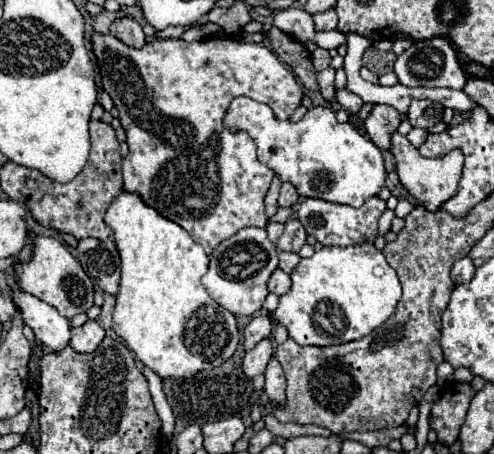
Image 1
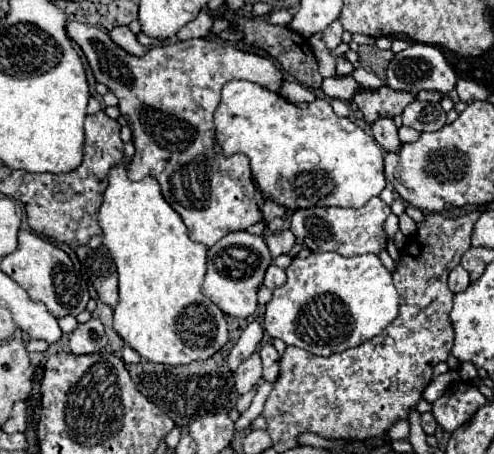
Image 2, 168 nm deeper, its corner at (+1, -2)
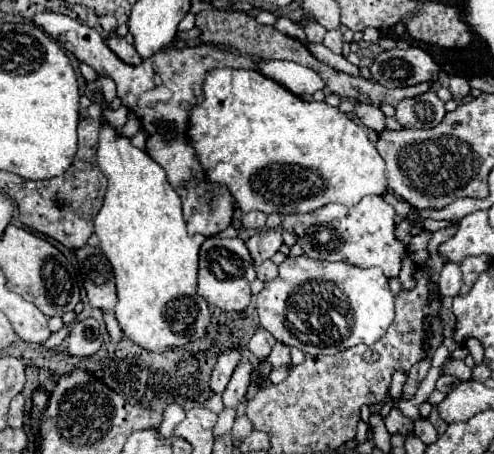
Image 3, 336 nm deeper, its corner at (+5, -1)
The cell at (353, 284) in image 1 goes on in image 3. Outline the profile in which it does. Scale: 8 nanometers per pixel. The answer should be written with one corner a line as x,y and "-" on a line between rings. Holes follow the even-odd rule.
287,256
279,264
279,274
275,280
269,280
265,288
257,294
257,312
259,326
269,330
277,340
287,346
295,346
305,354
337,354
357,344
375,344
385,336
391,326
393,312
393,294
389,290
389,280
379,268
357,268
345,262
323,262
311,260
307,256
291,258

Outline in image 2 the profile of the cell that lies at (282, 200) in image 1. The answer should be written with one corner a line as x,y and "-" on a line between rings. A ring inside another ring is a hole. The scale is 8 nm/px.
267,199
261,211
263,211
263,219
269,223
269,221
275,219
275,217
283,217
287,209
285,209
285,207
279,207
279,203
275,203
273,199

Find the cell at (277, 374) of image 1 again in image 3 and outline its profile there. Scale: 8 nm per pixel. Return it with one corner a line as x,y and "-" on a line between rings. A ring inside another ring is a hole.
259,328
259,330
253,334
253,338
249,340
249,350
251,350
259,360
263,360
263,358
271,352
273,344
275,344
273,334
267,332
267,330
263,330
263,328

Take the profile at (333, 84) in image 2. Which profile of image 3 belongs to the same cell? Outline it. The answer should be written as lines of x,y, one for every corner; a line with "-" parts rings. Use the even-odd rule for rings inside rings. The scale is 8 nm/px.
261,60
257,66
259,66
261,74
283,84
293,94
313,94
313,92
325,88
325,82
319,78
319,74
315,74
311,68
301,66
297,62

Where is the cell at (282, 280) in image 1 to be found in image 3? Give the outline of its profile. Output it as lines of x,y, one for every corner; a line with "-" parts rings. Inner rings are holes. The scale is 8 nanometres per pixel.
265,260
265,262
257,268
257,278
263,280
263,282
267,282
267,280
271,280
271,278
275,278
275,276
277,276
277,266
275,266
271,260

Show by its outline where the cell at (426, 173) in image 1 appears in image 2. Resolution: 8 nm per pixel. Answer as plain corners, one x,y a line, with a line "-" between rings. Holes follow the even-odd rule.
387,117
377,119
377,121
371,125
371,129
373,129
373,137
375,137
375,141
377,141
387,153
391,153
391,151
399,151
401,141
399,141
397,127
395,127
393,119
387,119

